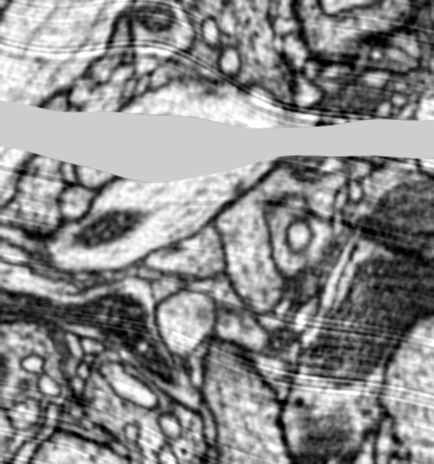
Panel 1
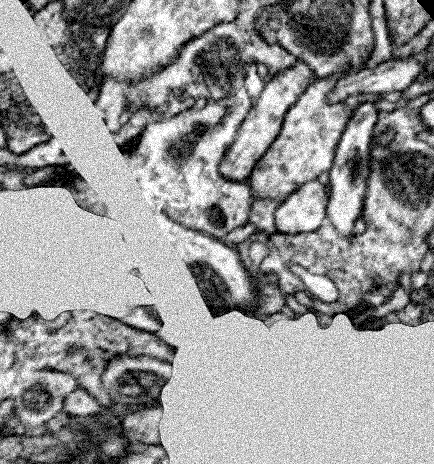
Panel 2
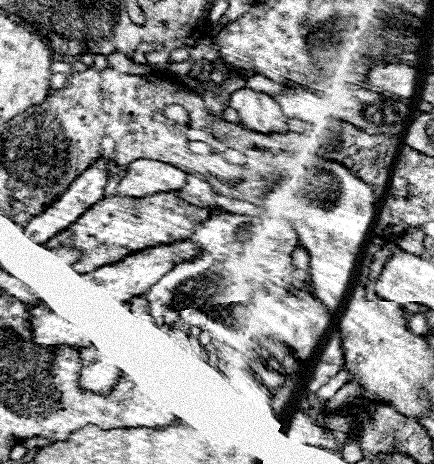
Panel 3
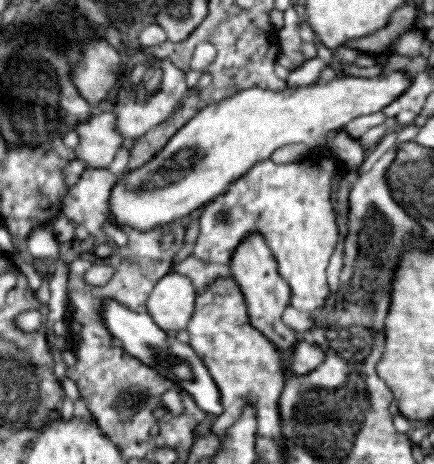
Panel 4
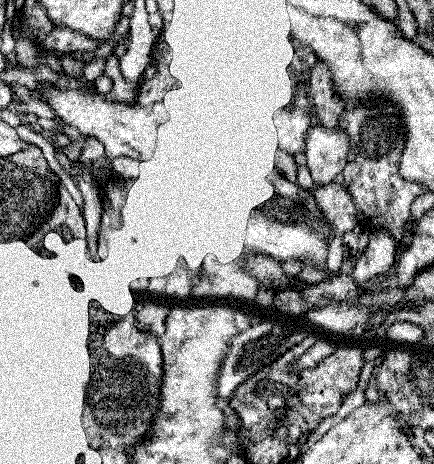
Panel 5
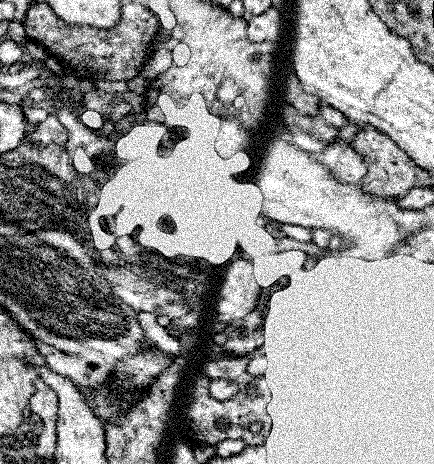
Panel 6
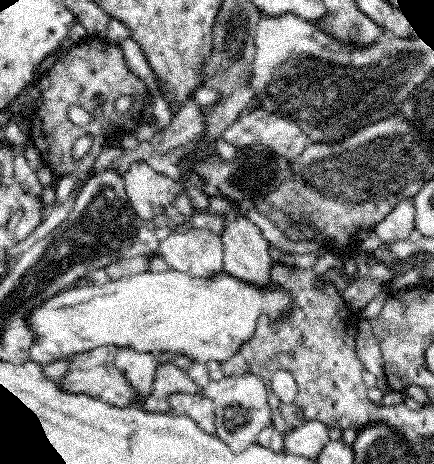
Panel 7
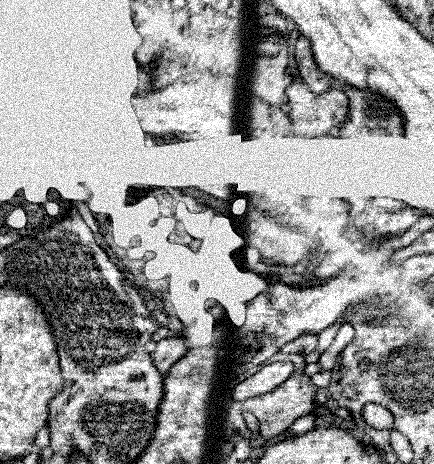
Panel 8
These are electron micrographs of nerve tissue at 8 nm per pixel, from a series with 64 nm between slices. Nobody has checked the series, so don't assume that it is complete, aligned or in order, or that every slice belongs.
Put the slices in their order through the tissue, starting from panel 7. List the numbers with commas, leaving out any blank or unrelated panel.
7, 6, 1, 8, 5, 4, 2, 3

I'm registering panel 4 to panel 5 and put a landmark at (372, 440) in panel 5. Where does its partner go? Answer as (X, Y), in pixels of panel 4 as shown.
(66, 459)

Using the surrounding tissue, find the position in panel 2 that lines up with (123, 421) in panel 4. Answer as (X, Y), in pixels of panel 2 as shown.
(429, 171)

